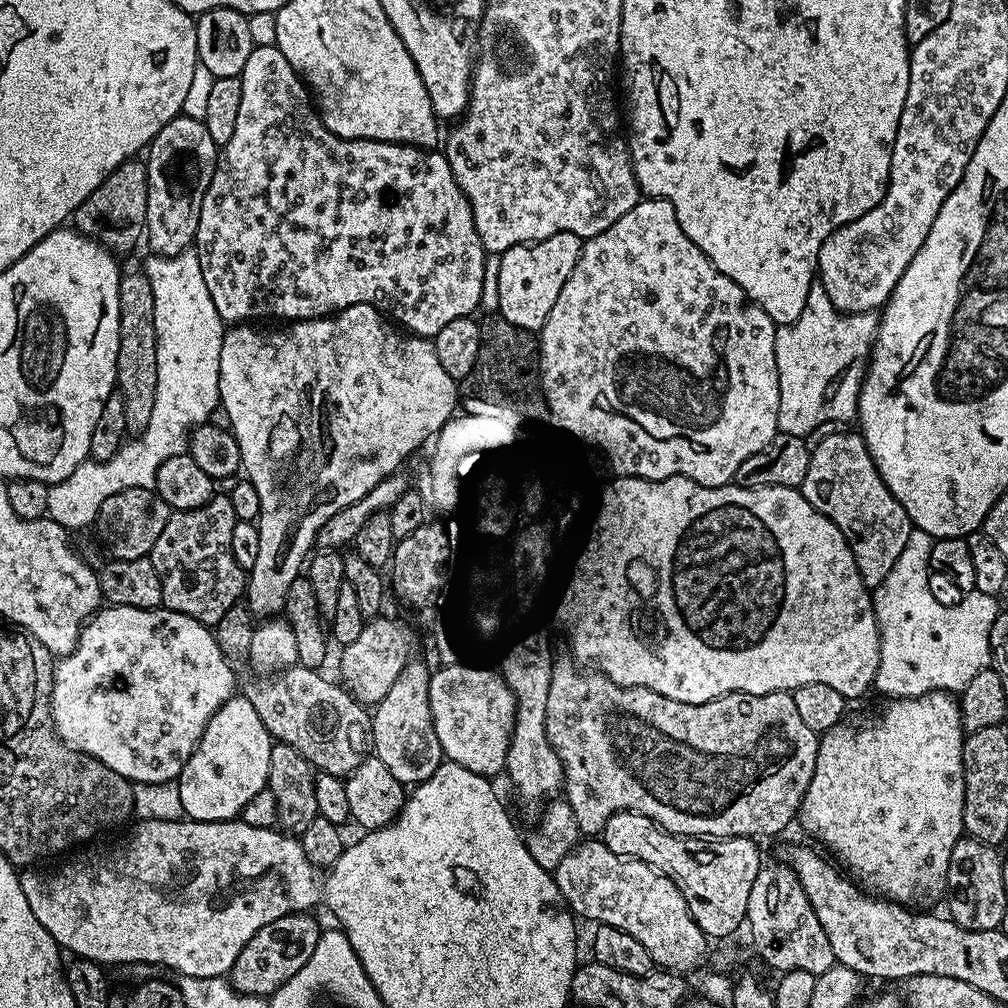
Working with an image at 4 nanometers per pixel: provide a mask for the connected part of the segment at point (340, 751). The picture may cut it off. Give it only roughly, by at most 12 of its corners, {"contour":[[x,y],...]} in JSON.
{"contour":[[299,662],[242,694],[273,741],[346,778],[370,712]]}

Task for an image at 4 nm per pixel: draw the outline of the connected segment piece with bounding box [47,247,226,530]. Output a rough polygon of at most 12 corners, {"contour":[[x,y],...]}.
{"contour":[[195,247],[152,254],[158,386],[146,430],[51,485],[47,519],[91,529],[155,489],[220,406],[226,325]]}

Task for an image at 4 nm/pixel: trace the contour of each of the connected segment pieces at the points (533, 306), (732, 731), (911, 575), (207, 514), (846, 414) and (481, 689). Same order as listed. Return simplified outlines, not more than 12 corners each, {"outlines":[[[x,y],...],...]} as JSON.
{"outlines":[[[581,237],[499,253],[499,315],[539,333]],[[552,661],[588,838],[776,836],[814,778],[791,692],[683,704]],[[913,528],[872,592],[884,698],[959,694],[992,664],[994,597],[943,604]],[[227,494],[173,511],[151,561],[163,607],[214,626],[246,592]],[[821,284],[776,329],[779,431],[857,419],[879,329]],[[495,667],[428,677],[434,734],[474,774],[505,771],[516,699]]]}

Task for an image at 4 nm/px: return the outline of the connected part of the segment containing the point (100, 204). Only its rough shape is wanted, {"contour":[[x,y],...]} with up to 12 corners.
{"contour":[[122,162],[74,224],[114,254],[146,229],[148,165]]}

